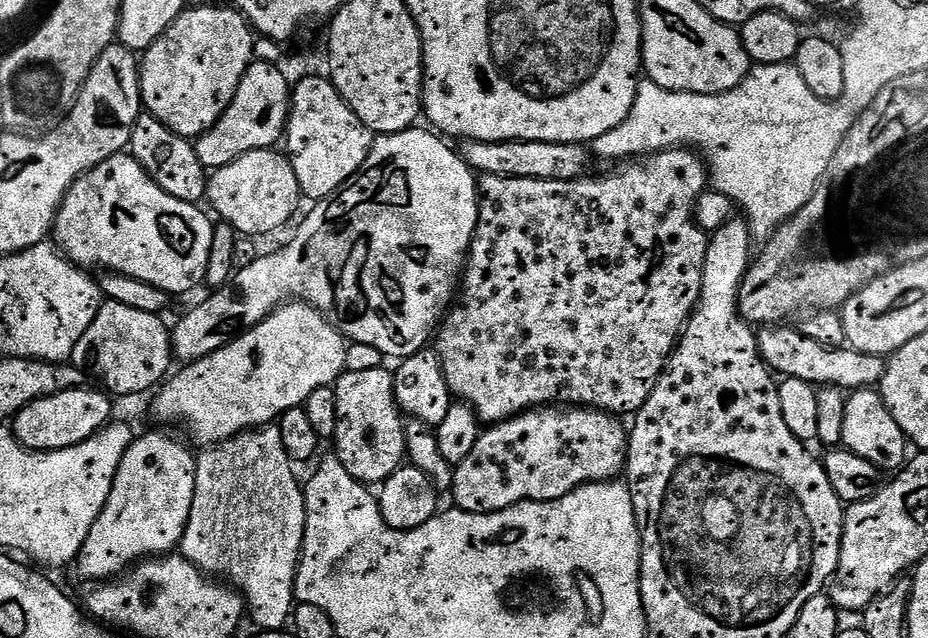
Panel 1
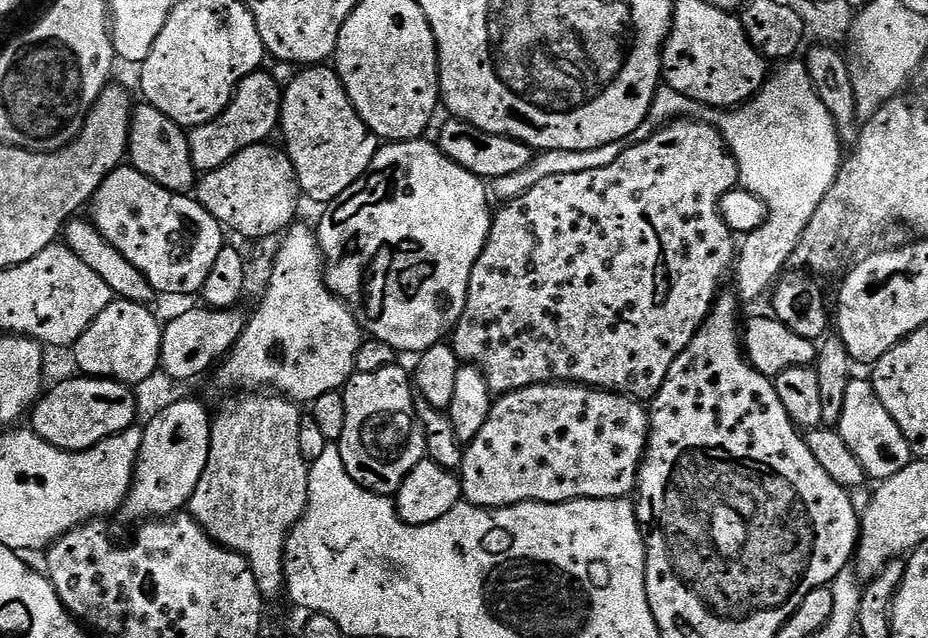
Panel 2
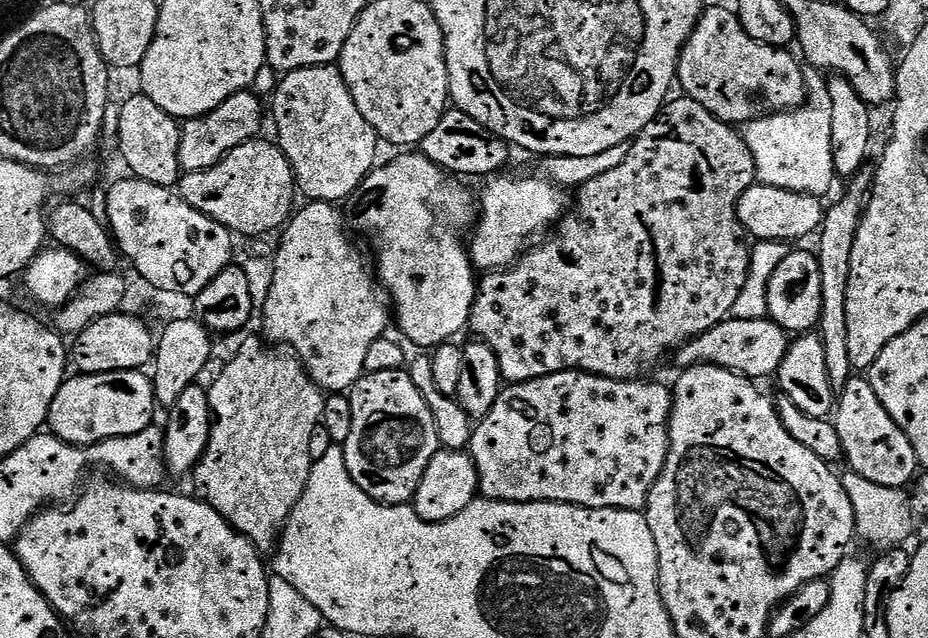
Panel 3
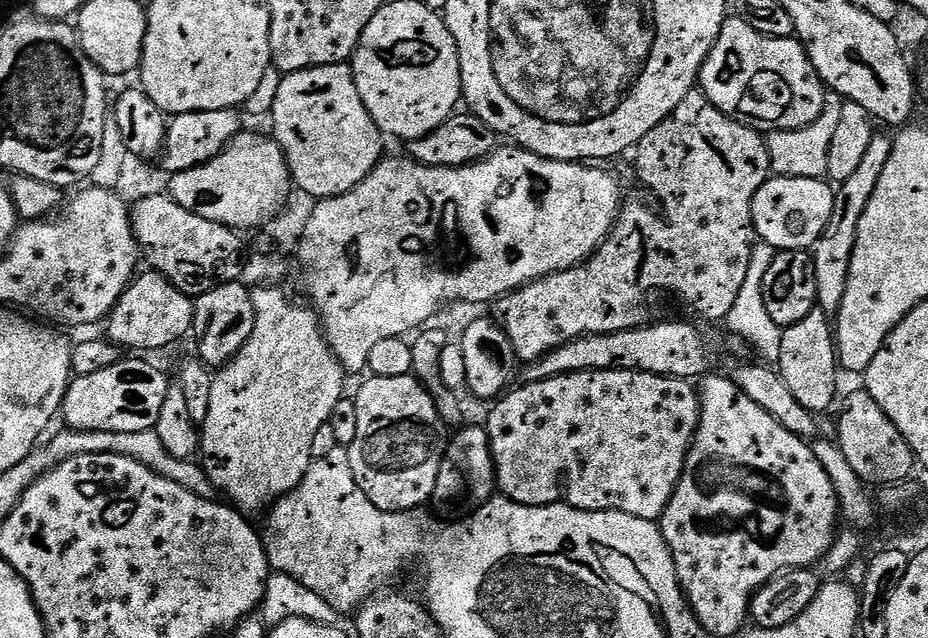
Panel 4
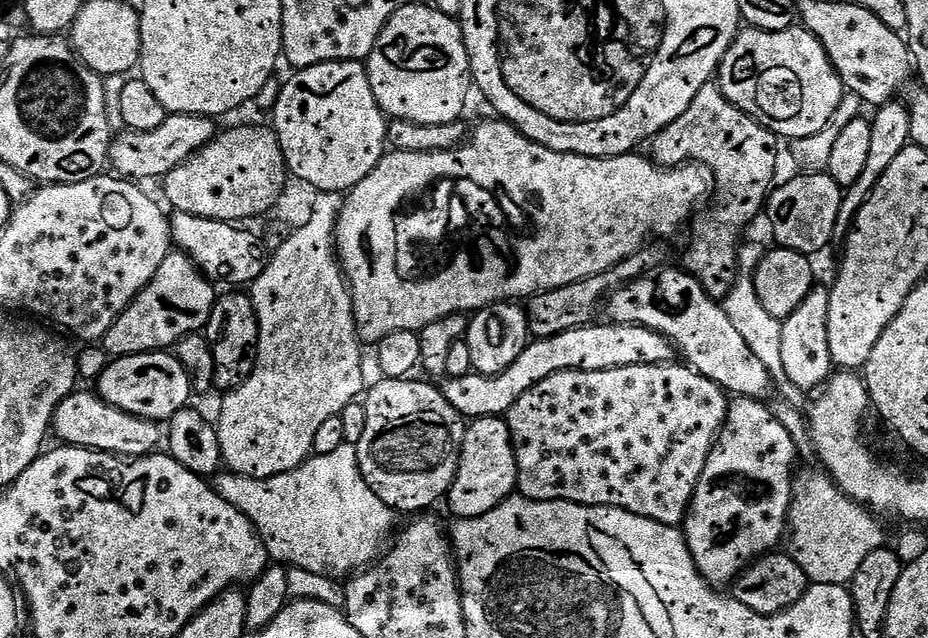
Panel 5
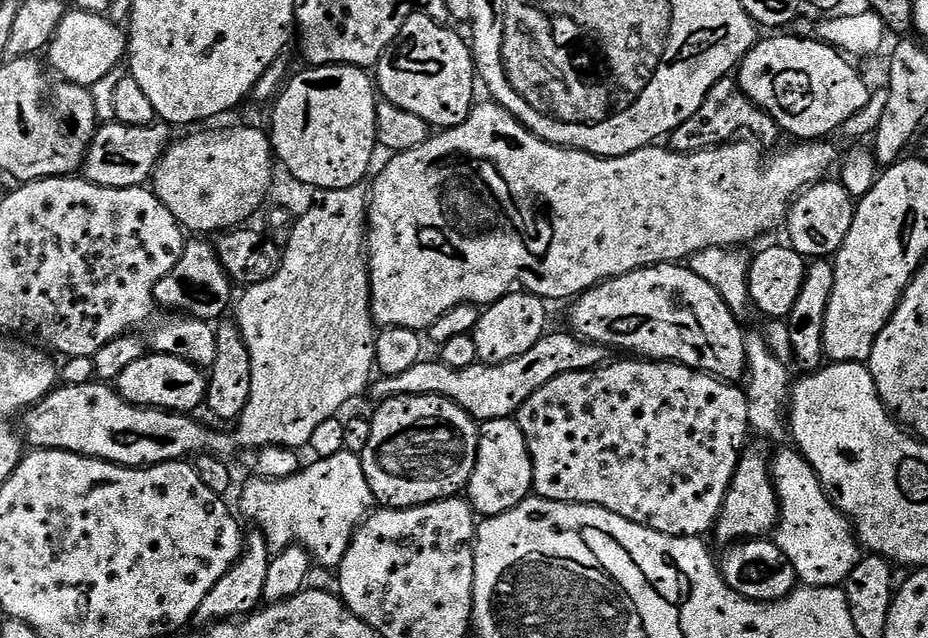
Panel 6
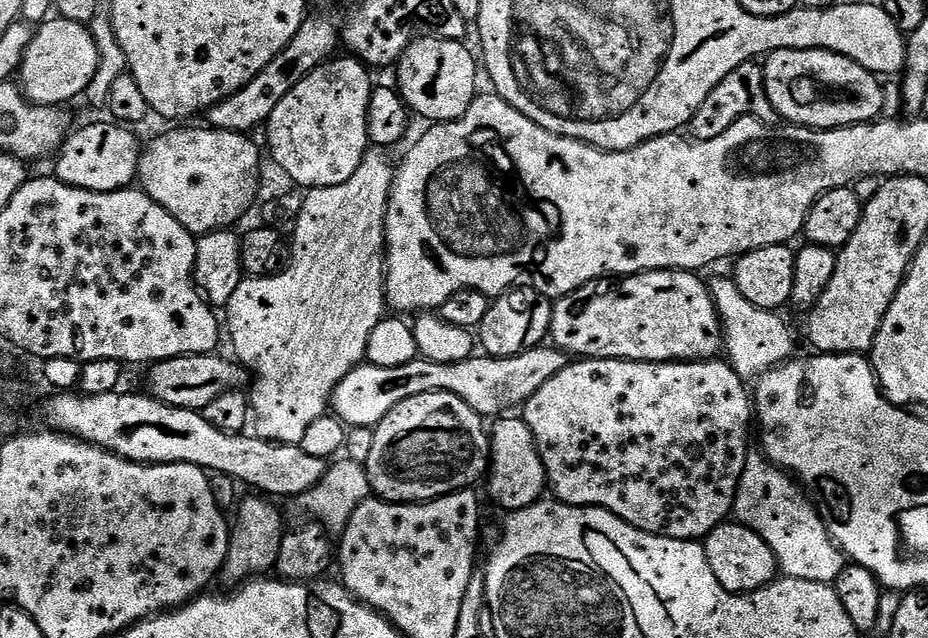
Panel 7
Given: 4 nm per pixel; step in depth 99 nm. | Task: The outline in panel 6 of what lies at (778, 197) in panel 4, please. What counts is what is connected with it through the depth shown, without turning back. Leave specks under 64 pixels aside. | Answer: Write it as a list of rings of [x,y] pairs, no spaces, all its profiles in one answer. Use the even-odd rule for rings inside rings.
[[[825,178],[819,184],[805,188],[788,207],[787,243],[799,256],[805,258],[835,257],[840,251],[842,242],[846,242],[846,234],[850,234],[855,213],[856,204],[850,193],[835,179]]]

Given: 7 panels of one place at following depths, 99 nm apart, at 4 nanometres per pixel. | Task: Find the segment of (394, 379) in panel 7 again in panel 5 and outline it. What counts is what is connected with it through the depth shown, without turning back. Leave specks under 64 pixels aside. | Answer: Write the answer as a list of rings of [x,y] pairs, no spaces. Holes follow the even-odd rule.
[[[593,322],[579,328],[571,328],[562,334],[533,339],[522,350],[522,354],[518,354],[516,361],[497,376],[473,374],[445,379],[442,391],[446,402],[450,402],[450,406],[454,406],[454,410],[464,418],[503,417],[510,410],[510,406],[514,406],[514,402],[518,402],[518,398],[526,394],[526,390],[559,372],[597,372],[618,370],[622,366],[673,363],[673,346],[662,334],[633,324],[603,323]]]

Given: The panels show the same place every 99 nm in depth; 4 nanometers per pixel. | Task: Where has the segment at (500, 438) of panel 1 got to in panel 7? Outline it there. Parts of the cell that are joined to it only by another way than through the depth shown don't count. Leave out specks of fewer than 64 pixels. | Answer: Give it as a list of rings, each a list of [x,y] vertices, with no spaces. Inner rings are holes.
[[[580,358],[569,362],[558,374],[554,374],[554,378],[546,382],[546,386],[542,386],[522,405],[522,418],[526,426],[530,426],[530,434],[534,434],[538,454],[542,458],[547,487],[556,495],[553,497],[559,503],[573,504],[575,508],[605,508],[607,512],[612,512],[643,532],[669,536],[675,540],[700,542],[709,532],[725,523],[733,511],[738,482],[742,478],[742,470],[746,466],[746,458],[750,451],[748,427],[753,427],[754,424],[754,400],[750,395],[749,385],[735,373],[729,361],[724,358],[662,364],[648,364],[645,360]]]

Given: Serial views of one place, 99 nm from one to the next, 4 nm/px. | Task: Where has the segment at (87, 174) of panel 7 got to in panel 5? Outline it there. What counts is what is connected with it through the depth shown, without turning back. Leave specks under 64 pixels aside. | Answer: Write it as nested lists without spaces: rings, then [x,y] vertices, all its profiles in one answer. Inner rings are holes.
[[[169,114],[158,126],[149,132],[125,131],[117,135],[108,148],[108,164],[117,177],[140,182],[169,176],[182,162],[186,162],[195,152],[200,152],[218,135],[217,121],[210,116],[194,114]]]

